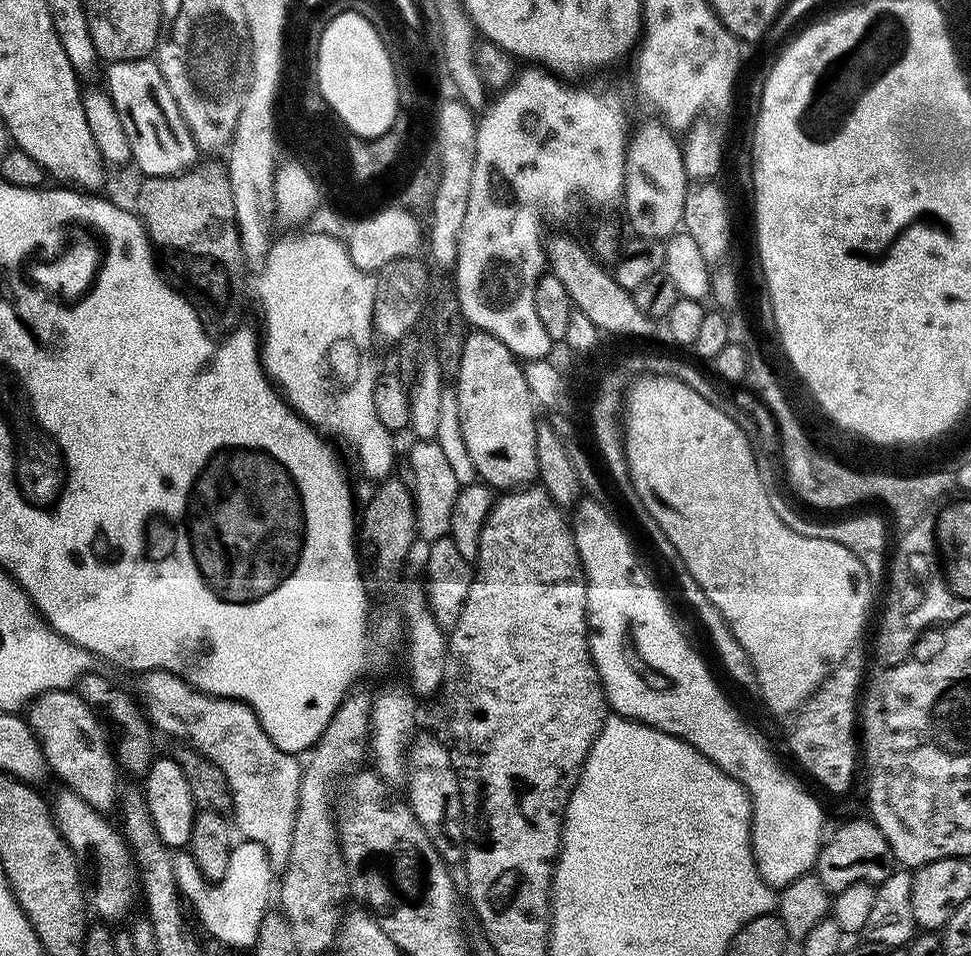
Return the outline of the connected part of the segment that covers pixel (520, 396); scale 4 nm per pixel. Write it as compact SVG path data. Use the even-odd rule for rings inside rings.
M472 330L467 333L462 350L461 365L454 379L454 391L458 402L458 418L461 422L462 439L469 451L470 461L476 468L476 475L493 489L516 490L537 479L536 426L538 417L532 409L534 399L527 388L524 369L515 354L501 340L489 332Z

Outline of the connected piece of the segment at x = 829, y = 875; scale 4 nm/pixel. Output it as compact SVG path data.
M871 818L848 820L831 836L832 833L821 847L814 869L814 875L830 894L846 890L846 886L851 884L879 886L894 870L890 842L886 842L882 830L878 830Z

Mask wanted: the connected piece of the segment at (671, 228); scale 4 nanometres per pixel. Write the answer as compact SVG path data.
M663 122L644 124L631 133L628 163L624 166L622 208L628 211L628 224L645 241L663 241L683 225L683 202L686 195L681 141Z

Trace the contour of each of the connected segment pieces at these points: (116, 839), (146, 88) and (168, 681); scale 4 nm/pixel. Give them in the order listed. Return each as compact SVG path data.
M63 790L53 799L50 811L56 821L56 829L62 834L65 842L72 847L77 857L92 856L96 863L96 893L91 893L90 904L101 921L124 920L132 912L136 898L141 895L141 881L138 879L138 864L134 853L124 839L121 829L111 824L105 813L90 806L77 792Z
M144 57L138 60L111 61L107 68L104 86L122 119L123 129L130 141L131 161L141 171L138 172L144 176L176 176L194 168L200 156L199 148L155 59Z
M152 669L149 672L145 672L141 675L142 680L142 694L145 700L142 700L145 713L149 719L149 723L154 725L159 731L160 729L168 734L182 734L184 736L190 735L191 740L197 745L194 745L203 755L208 755L211 762L215 767L218 767L227 775L227 783L234 789L240 788L237 792L234 792L234 800L237 804L240 803L240 816L244 820L260 820L260 829L256 832L256 844L259 847L264 848L268 852L268 857L272 863L273 868L277 870L283 870L288 867L288 859L290 854L294 850L294 833L296 831L296 818L298 815L298 805L300 803L300 774L302 771L301 765L298 763L295 755L283 752L280 748L277 748L276 743L273 742L267 734L264 733L264 727L260 724L260 718L243 702L237 702L231 698L215 698L209 696L207 693L201 692L199 689L193 688L187 681L181 679L179 676L174 675L172 672L168 672L164 669Z

